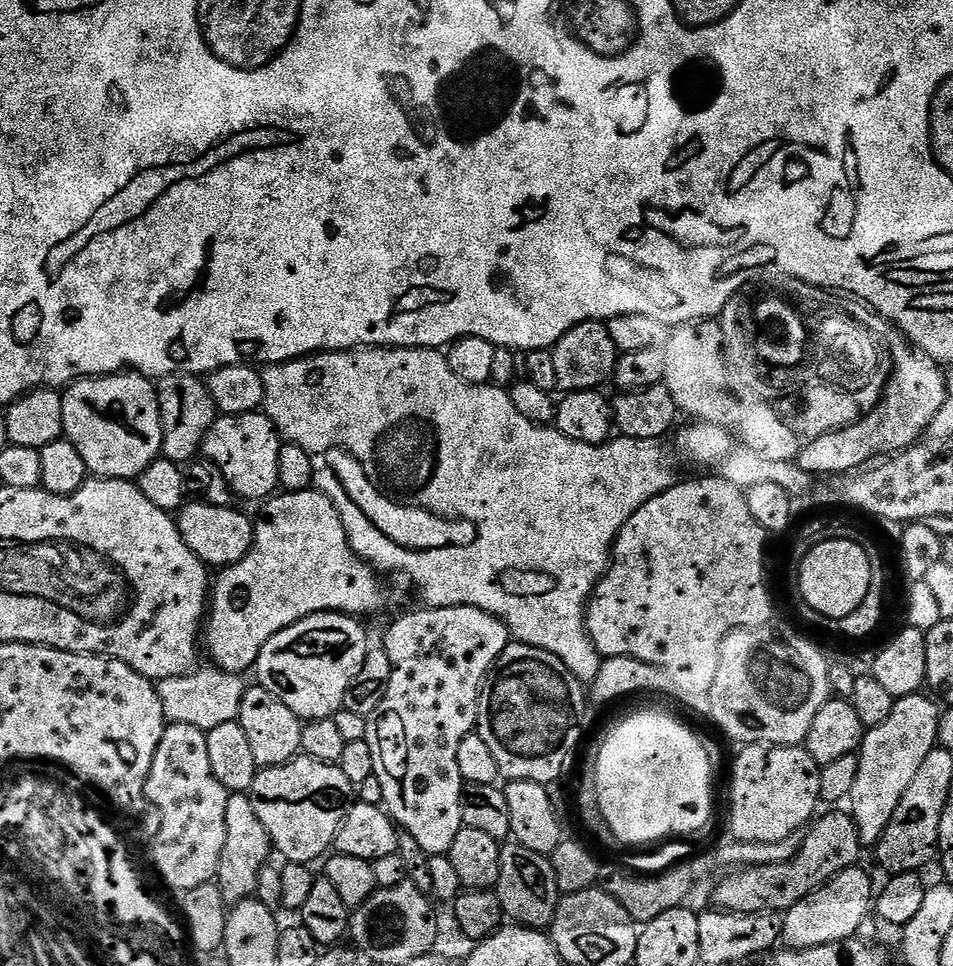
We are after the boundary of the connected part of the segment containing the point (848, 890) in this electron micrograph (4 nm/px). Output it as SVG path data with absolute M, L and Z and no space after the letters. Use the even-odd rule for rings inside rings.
M863 867L847 868L842 870L828 884L823 884L818 890L814 890L802 902L783 913L782 919L782 944L783 947L794 950L810 950L810 946L826 946L826 942L842 942L851 940L859 933L862 922L869 919L870 909L874 904L874 888L872 892L872 880L863 872Z

